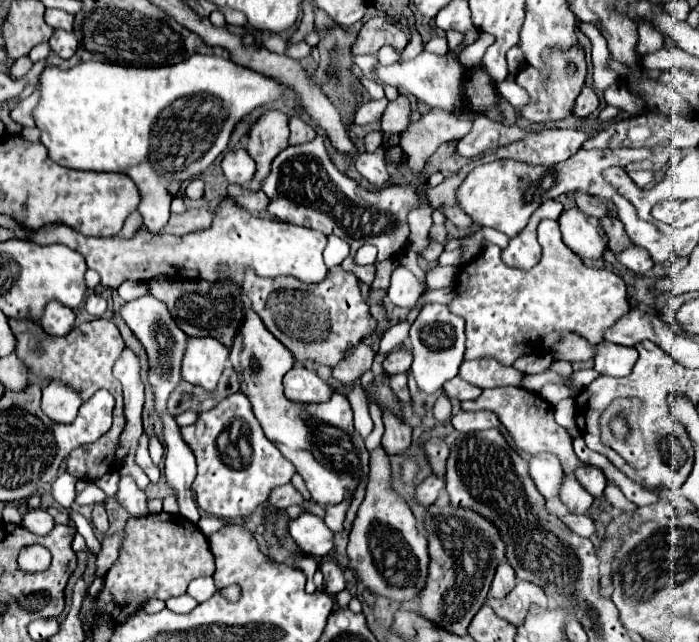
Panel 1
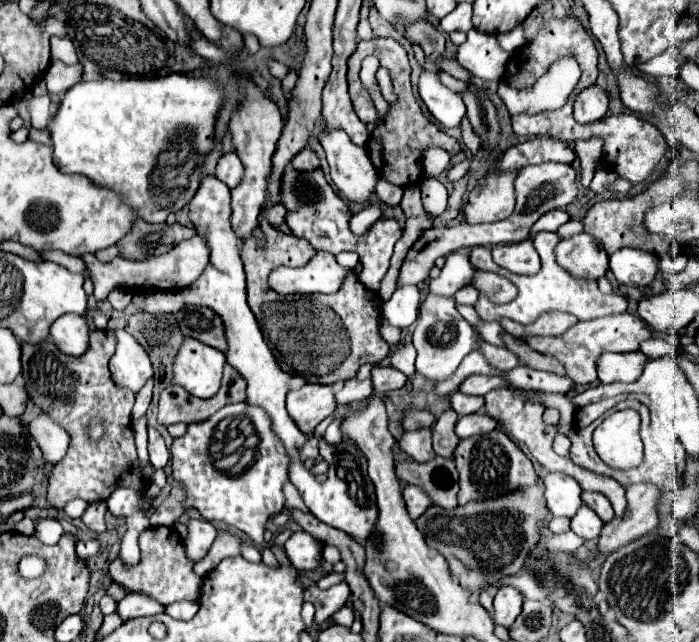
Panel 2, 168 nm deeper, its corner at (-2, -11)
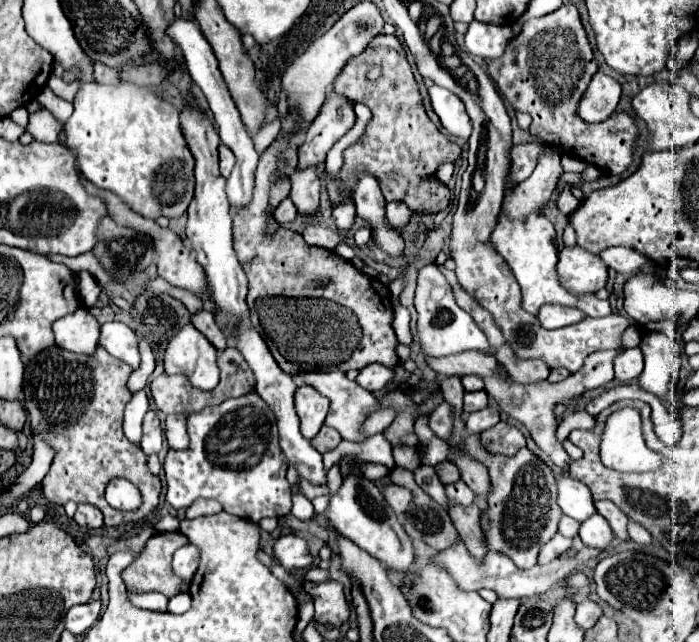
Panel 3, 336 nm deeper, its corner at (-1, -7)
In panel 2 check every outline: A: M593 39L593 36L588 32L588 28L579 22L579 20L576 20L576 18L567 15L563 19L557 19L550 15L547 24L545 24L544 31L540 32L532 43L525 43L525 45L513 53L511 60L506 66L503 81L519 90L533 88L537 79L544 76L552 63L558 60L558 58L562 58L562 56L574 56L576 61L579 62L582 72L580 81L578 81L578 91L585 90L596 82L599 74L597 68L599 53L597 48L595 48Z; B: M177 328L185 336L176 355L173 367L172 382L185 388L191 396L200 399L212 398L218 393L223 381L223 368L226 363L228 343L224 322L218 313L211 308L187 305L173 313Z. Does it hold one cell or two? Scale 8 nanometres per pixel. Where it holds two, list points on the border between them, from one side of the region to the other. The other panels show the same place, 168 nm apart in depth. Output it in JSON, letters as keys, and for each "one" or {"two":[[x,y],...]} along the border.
{"A":"one","B":{"two":[[185,338],[197,339],[201,343],[216,347],[224,353]]}}

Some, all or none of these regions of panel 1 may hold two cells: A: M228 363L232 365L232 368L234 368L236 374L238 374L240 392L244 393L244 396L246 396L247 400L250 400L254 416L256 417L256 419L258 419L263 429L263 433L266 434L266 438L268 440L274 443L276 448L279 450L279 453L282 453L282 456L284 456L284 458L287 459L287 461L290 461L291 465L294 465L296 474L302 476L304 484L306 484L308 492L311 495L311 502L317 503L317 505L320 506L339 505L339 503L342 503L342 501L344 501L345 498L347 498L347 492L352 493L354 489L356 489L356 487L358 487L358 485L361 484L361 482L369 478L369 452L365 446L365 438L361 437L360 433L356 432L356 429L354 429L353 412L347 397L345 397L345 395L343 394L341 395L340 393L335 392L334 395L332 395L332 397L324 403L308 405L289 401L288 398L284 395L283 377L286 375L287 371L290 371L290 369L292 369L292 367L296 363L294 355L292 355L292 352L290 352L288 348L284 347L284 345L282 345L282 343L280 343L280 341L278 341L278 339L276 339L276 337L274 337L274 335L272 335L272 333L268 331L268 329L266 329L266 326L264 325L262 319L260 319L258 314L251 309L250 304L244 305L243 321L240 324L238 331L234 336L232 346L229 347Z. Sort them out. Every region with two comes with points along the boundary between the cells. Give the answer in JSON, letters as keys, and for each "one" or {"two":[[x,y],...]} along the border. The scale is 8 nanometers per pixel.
{"A":"one"}

